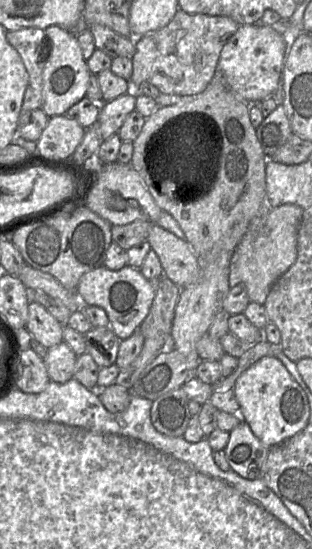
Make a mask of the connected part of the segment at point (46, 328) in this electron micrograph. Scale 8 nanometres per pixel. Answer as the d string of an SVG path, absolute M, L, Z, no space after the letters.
M30 302L28 305L25 328L46 349L63 341L64 326L37 302Z

